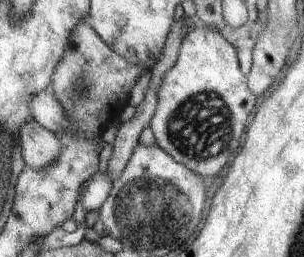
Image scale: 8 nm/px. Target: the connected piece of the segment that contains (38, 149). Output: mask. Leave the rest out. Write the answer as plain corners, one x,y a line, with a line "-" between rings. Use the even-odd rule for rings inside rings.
26,121
20,129
20,145
24,162
31,169
45,169
61,153
60,136
45,129
37,121

